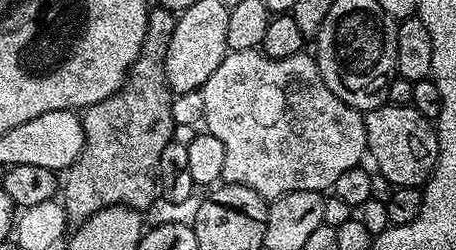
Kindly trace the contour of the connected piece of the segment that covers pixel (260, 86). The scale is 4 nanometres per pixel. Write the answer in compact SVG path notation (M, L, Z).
M249 49L239 53L227 52L225 59L220 63L220 67L216 67L216 71L212 71L212 75L208 75L208 83L204 83L201 88L204 99L202 120L205 132L216 135L216 139L220 139L220 143L224 143L222 181L225 184L252 187L252 191L256 191L261 197L267 199L273 199L292 191L316 191L317 193L322 193L323 191L333 190L336 179L343 171L359 168L363 164L368 153L365 116L359 110L348 107L348 103L344 103L344 99L340 99L336 95L332 95L332 91L328 91L328 83L324 83L324 79L320 75L317 60L313 56L306 56L305 52L301 52L292 55L288 59L272 59L271 57L265 57L258 49Z

